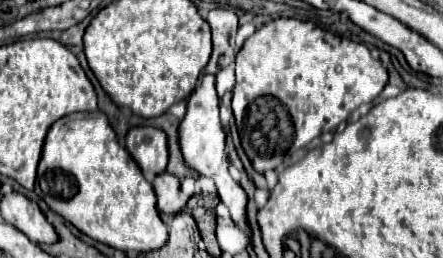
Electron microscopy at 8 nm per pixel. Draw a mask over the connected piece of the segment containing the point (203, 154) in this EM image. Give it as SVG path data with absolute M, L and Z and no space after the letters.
M205 74L201 84L189 96L187 114L179 124L179 146L181 146L181 152L183 152L187 166L193 168L197 174L203 174L203 176L207 176L215 182L219 198L229 208L233 222L249 236L251 230L249 230L247 220L245 220L247 194L229 176L229 170L227 170L229 160L227 160L227 150L225 150L225 132L223 132L221 120L219 120L219 98L217 98L217 92L215 92L215 76L211 76L211 74Z

